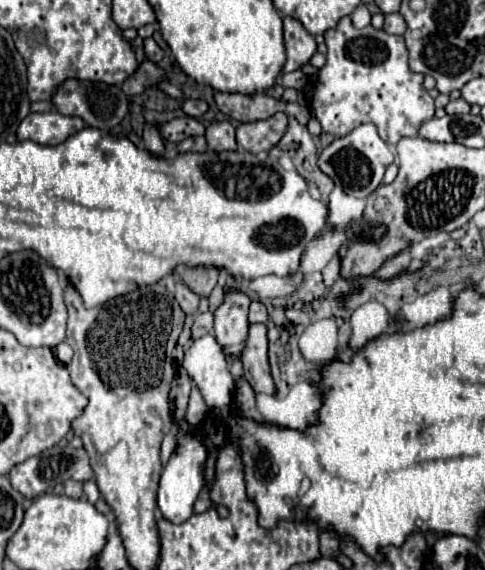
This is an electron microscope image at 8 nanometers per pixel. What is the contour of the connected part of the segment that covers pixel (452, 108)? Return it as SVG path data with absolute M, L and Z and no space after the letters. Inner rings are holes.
M455 99L455 101L449 101L447 103L447 107L445 107L445 111L449 113L449 115L461 115L461 113L469 113L469 103L467 101L463 101L463 99Z

